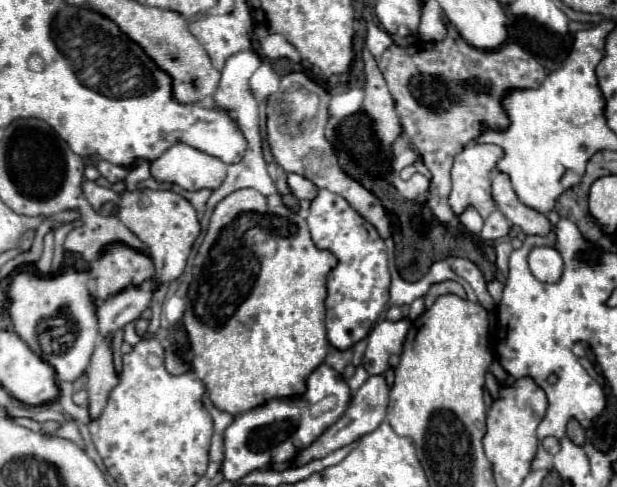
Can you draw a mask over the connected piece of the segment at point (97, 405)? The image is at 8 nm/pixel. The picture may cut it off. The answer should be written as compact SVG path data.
M112 336L102 338L102 342L96 346L96 350L92 354L92 362L86 370L86 376L88 376L86 392L90 398L90 418L98 418L102 414L108 394L118 384L118 374L114 370L110 344L112 344Z

